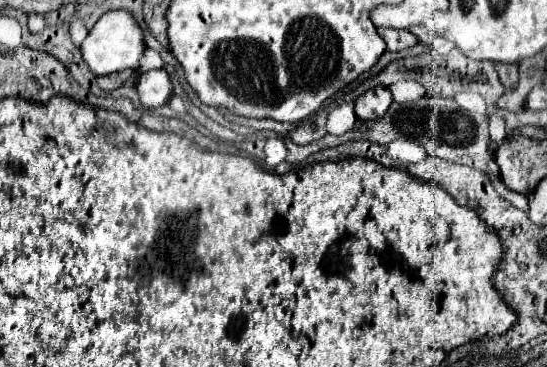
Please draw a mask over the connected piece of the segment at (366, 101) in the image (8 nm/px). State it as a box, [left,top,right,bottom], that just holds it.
[355,86,391,120]

